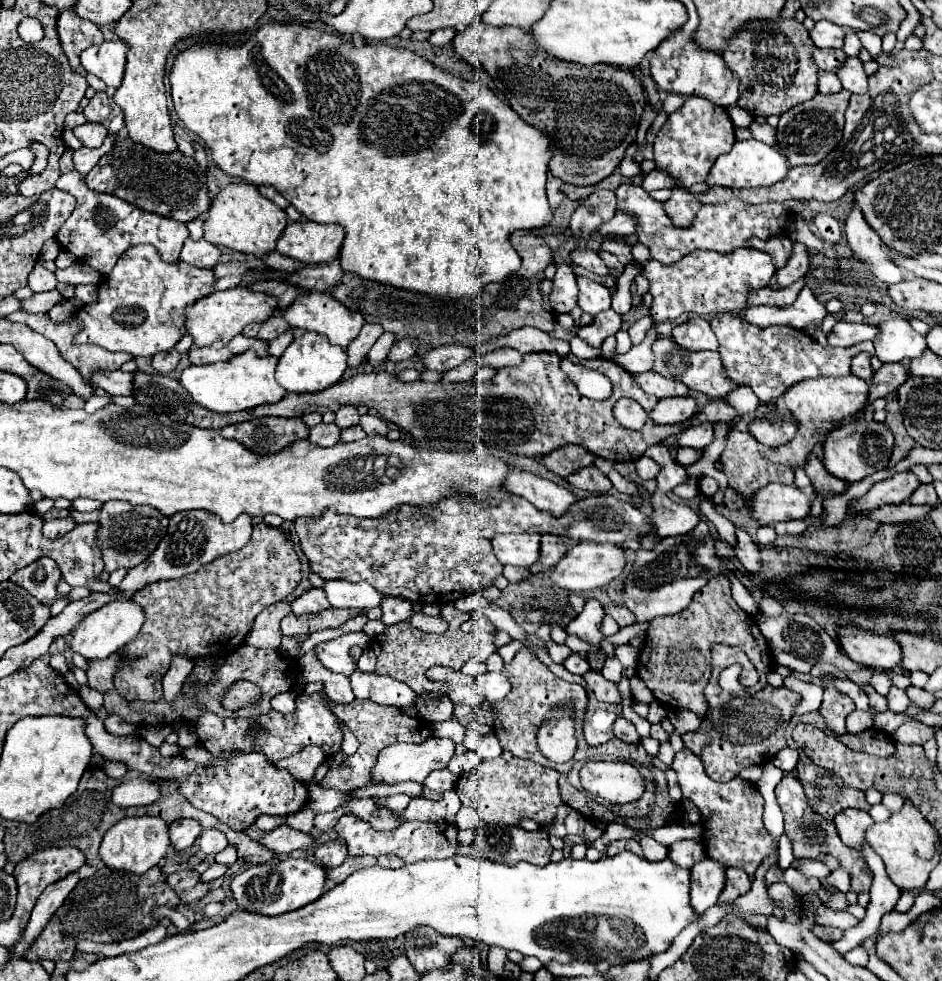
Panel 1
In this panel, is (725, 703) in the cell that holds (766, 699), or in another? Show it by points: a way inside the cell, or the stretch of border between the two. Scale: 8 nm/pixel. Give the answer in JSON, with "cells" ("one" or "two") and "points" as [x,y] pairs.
{"cells":"one","points":[[745,710]]}

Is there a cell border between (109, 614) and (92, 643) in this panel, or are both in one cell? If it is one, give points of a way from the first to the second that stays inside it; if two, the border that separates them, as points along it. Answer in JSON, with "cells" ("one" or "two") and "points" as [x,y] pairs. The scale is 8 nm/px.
{"cells":"one","points":[[96,645]]}

